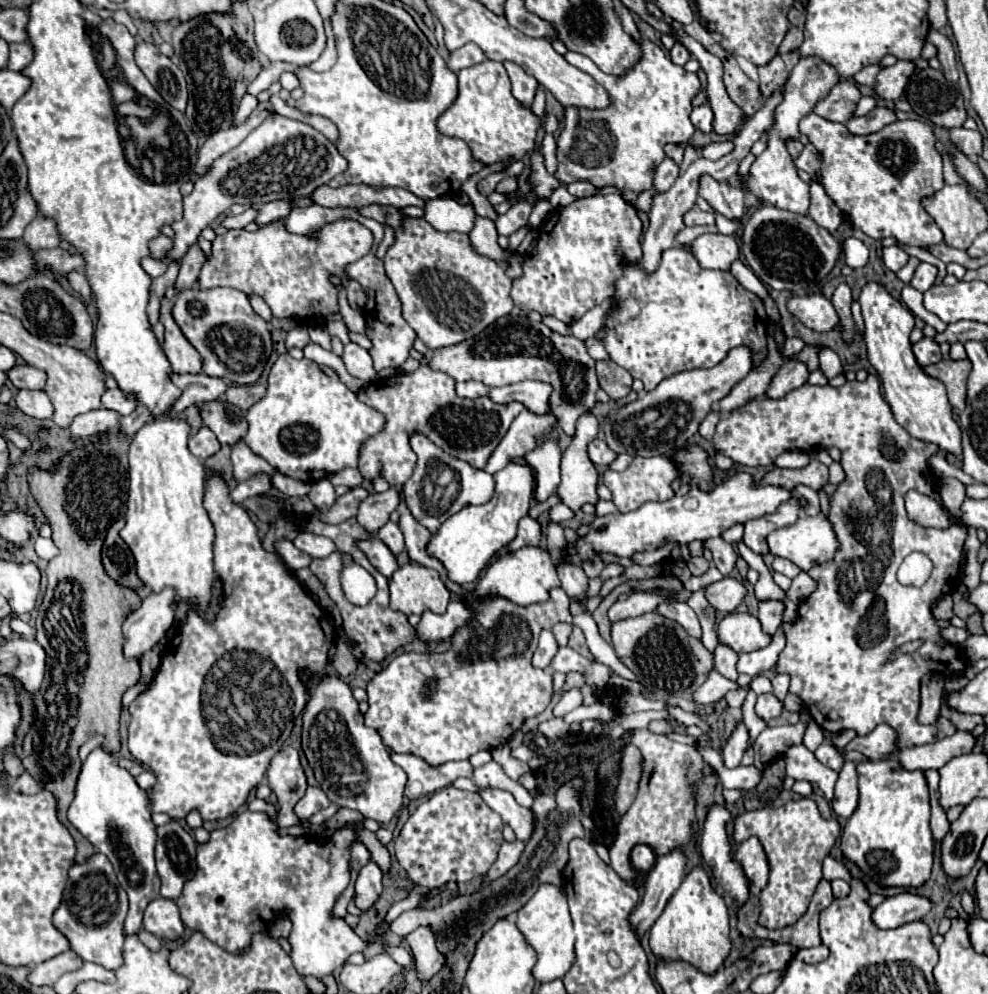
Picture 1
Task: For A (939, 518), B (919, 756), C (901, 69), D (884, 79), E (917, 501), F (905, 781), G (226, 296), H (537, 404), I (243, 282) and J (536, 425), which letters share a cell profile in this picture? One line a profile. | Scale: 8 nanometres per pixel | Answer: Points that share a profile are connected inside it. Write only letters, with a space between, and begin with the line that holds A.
A E
B
C D
F
G
H
I
J

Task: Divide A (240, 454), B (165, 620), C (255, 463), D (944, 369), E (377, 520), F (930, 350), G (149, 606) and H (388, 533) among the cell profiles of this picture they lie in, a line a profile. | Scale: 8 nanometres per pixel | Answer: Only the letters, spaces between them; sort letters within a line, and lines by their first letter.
A C
B G
D
E
F
H

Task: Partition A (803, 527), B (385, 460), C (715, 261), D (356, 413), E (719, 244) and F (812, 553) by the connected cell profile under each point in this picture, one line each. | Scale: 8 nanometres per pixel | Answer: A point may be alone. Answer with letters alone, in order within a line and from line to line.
A F
B
C E
D

